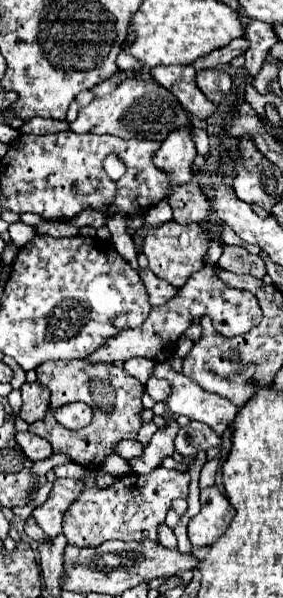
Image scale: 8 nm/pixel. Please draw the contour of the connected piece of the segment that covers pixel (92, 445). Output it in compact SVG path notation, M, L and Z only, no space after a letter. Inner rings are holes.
M57 361L57 371L37 371L37 379L49 387L51 391L51 407L45 419L29 425L29 431L47 439L55 453L65 453L73 463L93 471L103 465L103 461L115 453L115 445L123 439L137 439L137 433L143 425L141 413L141 397L145 387L131 375L125 373L123 367L115 367L111 363L89 365L87 361ZM67 403L87 403L93 409L93 419L87 427L71 431L65 429L53 417L55 409Z

